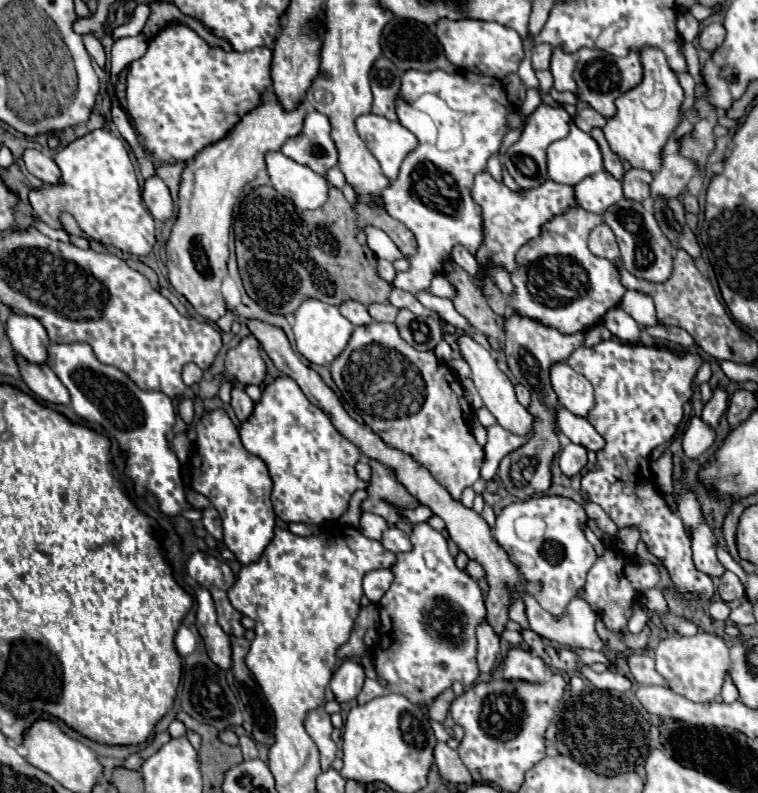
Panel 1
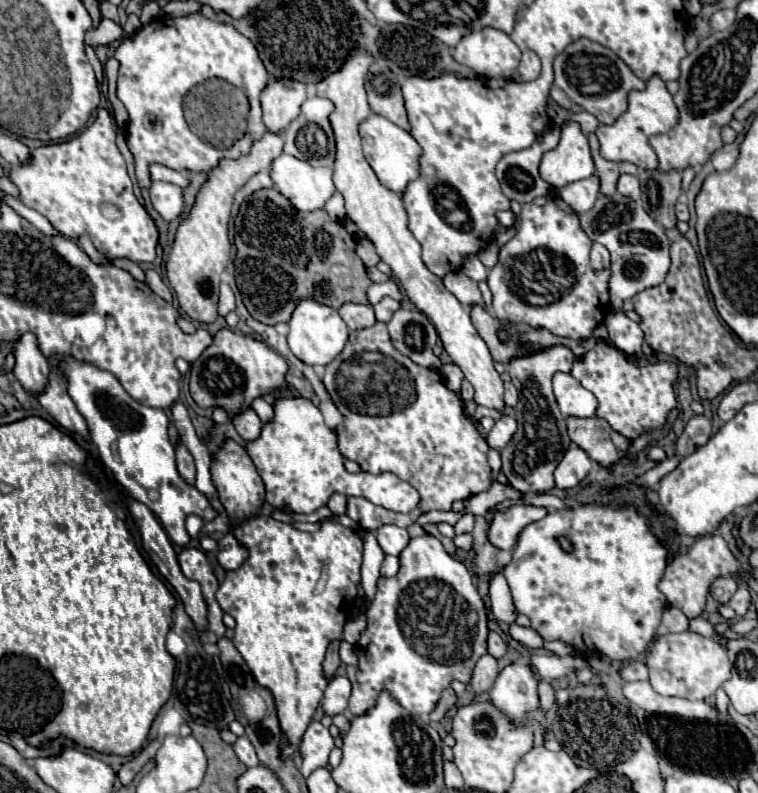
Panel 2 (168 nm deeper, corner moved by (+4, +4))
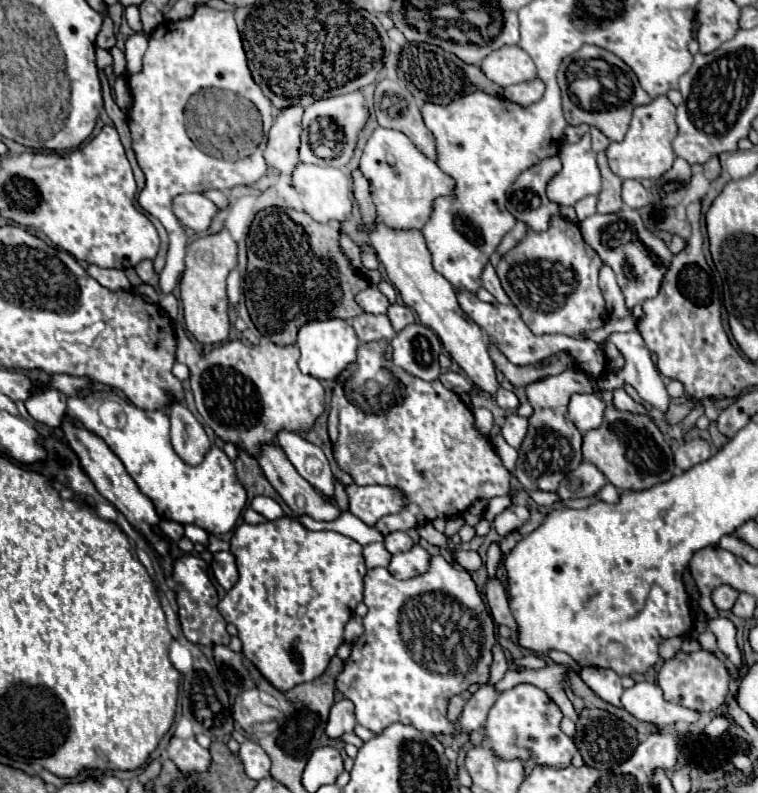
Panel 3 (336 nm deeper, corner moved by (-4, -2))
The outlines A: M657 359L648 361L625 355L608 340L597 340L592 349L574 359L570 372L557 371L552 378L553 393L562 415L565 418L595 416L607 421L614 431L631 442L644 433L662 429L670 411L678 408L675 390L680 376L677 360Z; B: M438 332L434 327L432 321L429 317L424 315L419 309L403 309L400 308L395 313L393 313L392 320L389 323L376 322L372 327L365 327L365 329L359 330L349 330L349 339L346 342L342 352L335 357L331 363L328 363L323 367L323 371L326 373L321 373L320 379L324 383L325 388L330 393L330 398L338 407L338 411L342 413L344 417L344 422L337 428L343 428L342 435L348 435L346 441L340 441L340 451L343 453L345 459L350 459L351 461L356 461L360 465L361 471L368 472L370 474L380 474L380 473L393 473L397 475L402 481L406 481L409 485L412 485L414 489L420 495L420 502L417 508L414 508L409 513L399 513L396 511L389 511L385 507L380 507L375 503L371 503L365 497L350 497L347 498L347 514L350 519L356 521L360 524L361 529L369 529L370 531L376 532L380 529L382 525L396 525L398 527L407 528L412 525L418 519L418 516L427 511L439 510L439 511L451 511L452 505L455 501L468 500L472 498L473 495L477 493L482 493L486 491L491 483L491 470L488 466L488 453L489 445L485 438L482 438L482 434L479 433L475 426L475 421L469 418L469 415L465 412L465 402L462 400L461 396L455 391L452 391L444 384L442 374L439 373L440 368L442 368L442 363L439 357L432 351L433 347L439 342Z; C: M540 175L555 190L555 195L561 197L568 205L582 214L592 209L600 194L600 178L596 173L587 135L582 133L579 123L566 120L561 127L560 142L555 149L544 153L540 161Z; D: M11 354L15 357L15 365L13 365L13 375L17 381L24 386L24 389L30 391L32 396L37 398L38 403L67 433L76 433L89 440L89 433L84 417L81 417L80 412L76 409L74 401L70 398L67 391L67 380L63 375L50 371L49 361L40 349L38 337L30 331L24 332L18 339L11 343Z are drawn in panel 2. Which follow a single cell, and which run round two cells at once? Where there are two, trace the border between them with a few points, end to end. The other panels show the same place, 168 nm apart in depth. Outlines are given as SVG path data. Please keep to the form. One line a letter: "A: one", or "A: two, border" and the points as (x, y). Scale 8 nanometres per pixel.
A: two, border (569, 373), (594, 395), (597, 401), (595, 415)
B: two, border (387, 323), (386, 328), (389, 337), (401, 352), (422, 366), (438, 370)
C: two, border (596, 173), (575, 180), (554, 189)
D: two, border (51, 372), (43, 386), (35, 394), (36, 396)

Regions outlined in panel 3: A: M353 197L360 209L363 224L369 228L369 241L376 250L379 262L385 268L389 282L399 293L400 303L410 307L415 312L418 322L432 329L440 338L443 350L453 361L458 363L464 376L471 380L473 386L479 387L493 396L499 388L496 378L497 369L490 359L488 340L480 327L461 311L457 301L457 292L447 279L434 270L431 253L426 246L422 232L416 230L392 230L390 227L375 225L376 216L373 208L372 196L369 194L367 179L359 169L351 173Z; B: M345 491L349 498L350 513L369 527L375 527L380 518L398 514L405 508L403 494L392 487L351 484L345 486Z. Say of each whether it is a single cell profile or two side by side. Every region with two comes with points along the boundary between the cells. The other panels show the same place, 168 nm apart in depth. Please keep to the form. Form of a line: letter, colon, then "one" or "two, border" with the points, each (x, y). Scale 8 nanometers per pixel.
A: one
B: one

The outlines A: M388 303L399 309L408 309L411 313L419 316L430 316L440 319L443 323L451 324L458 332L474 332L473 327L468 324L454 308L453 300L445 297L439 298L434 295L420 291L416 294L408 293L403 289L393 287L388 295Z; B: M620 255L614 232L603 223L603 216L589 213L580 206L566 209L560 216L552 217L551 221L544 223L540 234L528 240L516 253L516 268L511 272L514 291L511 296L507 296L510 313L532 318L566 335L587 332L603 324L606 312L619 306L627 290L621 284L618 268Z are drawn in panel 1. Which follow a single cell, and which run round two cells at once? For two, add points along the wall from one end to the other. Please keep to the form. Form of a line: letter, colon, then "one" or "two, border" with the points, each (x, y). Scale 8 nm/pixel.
A: two, border (415, 294), (427, 308), (434, 311), (440, 318)
B: two, border (602, 222), (588, 233), (587, 247), (597, 256), (617, 263)

